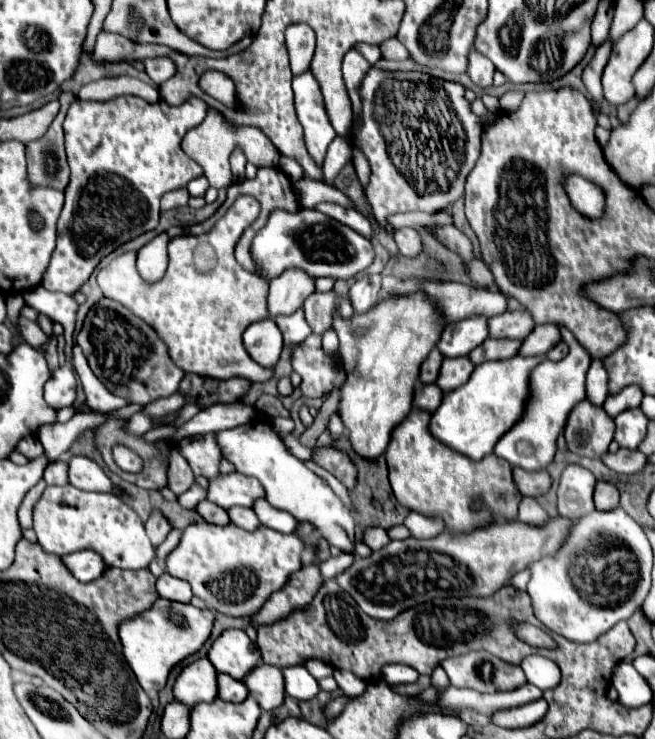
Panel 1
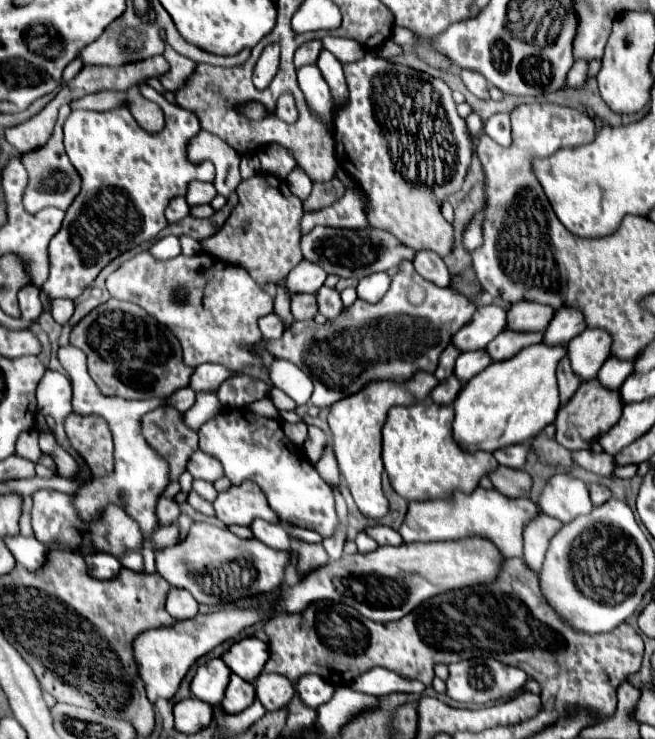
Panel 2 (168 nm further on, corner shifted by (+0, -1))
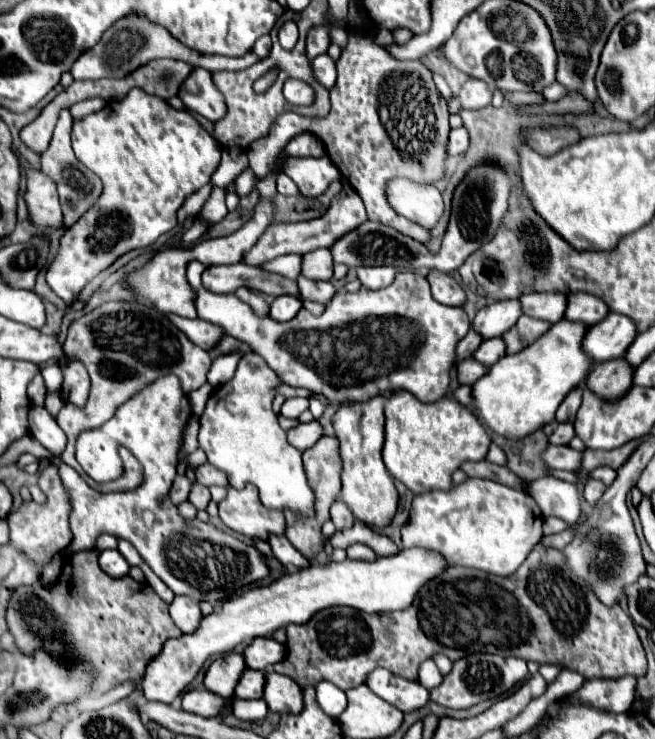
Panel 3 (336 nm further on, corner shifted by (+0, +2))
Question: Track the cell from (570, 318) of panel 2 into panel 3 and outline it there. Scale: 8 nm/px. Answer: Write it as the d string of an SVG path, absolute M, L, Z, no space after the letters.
M569 294L569 304L565 318L585 322L589 326L601 322L609 314L609 306L601 302L601 298L593 298L591 294Z

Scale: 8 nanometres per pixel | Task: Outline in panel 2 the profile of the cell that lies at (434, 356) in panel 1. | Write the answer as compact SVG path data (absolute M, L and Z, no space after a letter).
M449 345L443 353L441 353L441 357L439 357L439 365L437 365L437 369L435 369L435 377L437 377L437 381L443 381L443 379L447 379L451 373L453 373L453 367L455 367L455 359L459 357L459 349L455 349L453 345Z

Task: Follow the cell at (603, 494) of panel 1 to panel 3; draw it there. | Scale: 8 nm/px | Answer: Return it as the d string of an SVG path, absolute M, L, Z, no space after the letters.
M589 480L585 484L585 500L589 502L589 506L595 506L597 504L597 498L601 498L601 494L605 492L605 484L599 482L599 480Z

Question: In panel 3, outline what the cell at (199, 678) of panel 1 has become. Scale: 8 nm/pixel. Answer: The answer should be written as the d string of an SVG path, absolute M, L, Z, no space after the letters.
M235 652L225 654L211 662L205 674L205 688L229 700L245 668L247 666L245 666L243 654L235 654Z

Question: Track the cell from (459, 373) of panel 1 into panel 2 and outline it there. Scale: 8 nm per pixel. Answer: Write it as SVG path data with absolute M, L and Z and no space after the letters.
M483 349L481 351L461 353L457 363L455 363L455 377L465 385L471 377L481 373L489 363L491 363L491 359L489 359L489 355Z

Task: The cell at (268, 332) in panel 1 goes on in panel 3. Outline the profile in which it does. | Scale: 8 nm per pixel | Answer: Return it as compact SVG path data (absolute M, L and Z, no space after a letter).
M279 296L273 300L271 304L271 312L269 316L273 320L279 320L279 322L285 322L285 320L291 320L297 316L297 312L301 310L303 302L299 298L291 298L291 296Z

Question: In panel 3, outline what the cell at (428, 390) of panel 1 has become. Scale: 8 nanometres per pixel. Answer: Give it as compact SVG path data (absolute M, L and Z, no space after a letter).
M467 358L465 362L457 364L457 380L461 384L473 384L479 378L483 378L487 374L487 366L479 364L475 358Z

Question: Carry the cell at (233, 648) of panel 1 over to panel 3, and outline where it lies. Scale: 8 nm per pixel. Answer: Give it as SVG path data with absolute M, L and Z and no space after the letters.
M255 638L243 654L247 668L269 670L273 664L285 658L285 644L279 644L273 638Z

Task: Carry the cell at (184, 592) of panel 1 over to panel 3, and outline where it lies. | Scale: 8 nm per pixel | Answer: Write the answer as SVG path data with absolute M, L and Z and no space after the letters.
M175 596L173 604L169 606L169 612L183 634L193 634L193 630L197 630L203 618L199 604L195 604L189 596Z

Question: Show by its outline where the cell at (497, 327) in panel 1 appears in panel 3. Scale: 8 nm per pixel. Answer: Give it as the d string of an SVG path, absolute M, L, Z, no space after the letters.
M525 294L519 300L527 316L555 324L565 316L565 298L565 294Z

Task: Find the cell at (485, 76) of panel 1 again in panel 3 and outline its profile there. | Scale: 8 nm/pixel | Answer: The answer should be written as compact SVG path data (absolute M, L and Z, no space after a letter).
M469 78L459 94L453 96L449 106L449 114L461 114L461 110L479 110L491 104L491 88L483 80Z

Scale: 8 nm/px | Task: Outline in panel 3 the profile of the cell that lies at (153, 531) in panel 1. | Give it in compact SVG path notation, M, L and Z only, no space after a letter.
M177 476L175 482L173 482L173 488L171 488L171 494L169 494L171 502L177 506L177 504L181 504L183 500L187 500L191 488L193 488L193 482L191 482L187 476Z

